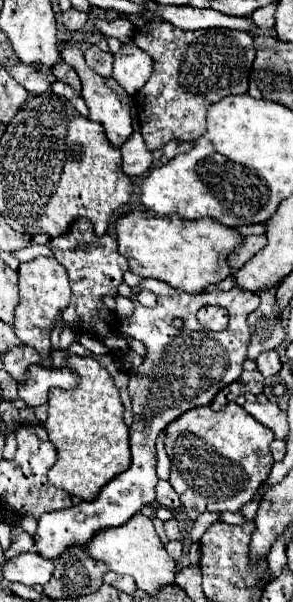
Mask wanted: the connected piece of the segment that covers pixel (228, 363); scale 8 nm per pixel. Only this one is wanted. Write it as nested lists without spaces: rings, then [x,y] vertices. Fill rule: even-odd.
[[[141,280],[141,284],[137,288],[131,288],[133,294],[129,296],[129,300],[133,302],[135,310],[129,318],[119,322],[119,332],[135,338],[139,342],[143,342],[147,354],[143,356],[143,364],[139,368],[133,368],[129,372],[129,396],[131,396],[131,404],[133,404],[133,424],[129,430],[129,446],[131,446],[131,456],[133,462],[129,466],[129,470],[121,472],[119,476],[115,476],[109,484],[103,486],[101,494],[93,500],[93,502],[81,502],[77,506],[71,506],[67,510],[55,510],[55,512],[47,512],[37,520],[37,534],[35,534],[35,552],[39,552],[43,558],[47,560],[55,560],[63,550],[67,550],[67,546],[71,544],[87,544],[91,542],[91,538],[99,532],[99,530],[107,530],[107,528],[115,528],[115,526],[123,526],[131,516],[135,516],[143,504],[151,504],[155,502],[155,484],[157,484],[157,476],[155,476],[155,464],[157,464],[157,450],[155,450],[155,440],[157,436],[167,428],[169,422],[177,420],[183,412],[191,410],[191,408],[199,408],[199,406],[209,406],[213,402],[213,398],[231,382],[235,382],[241,372],[243,372],[243,362],[247,358],[247,346],[251,340],[251,332],[247,326],[247,316],[249,312],[257,310],[259,306],[259,296],[255,292],[245,292],[239,286],[233,286],[229,292],[221,292],[221,290],[213,290],[213,292],[201,292],[201,294],[187,294],[181,290],[175,290],[173,286],[167,286],[167,282],[159,282],[159,280]],[[147,288],[157,296],[157,304],[153,308],[141,306],[137,302],[137,290]],[[201,306],[221,306],[229,312],[229,326],[223,332],[211,332],[205,330],[199,320],[197,320],[197,310]],[[173,320],[181,320],[183,326],[175,328]]]

